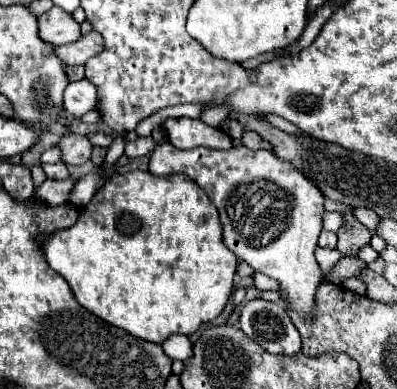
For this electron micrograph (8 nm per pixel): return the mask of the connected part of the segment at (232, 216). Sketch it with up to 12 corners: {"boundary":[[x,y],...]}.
{"boundary":[[154,148],[224,244],[314,314],[324,196],[270,150]]}

